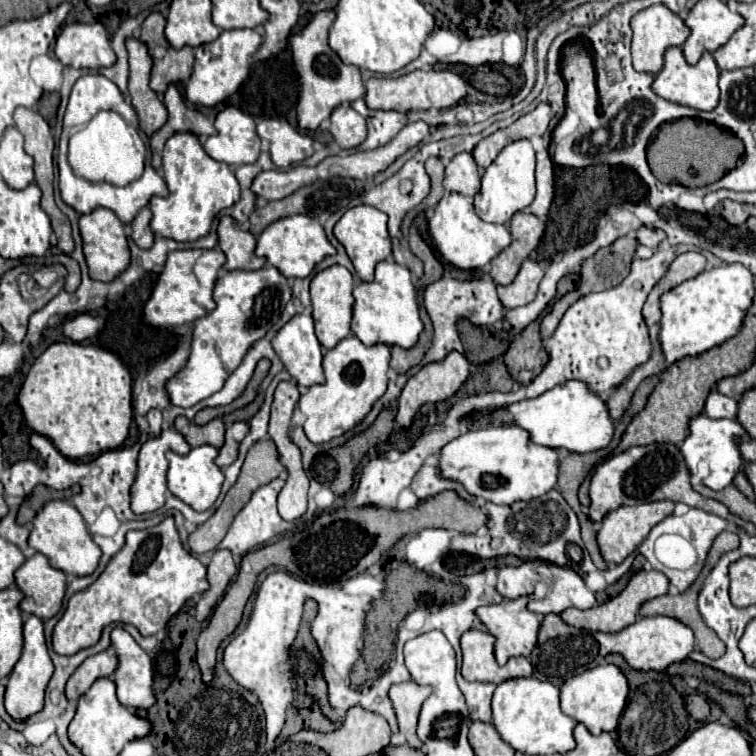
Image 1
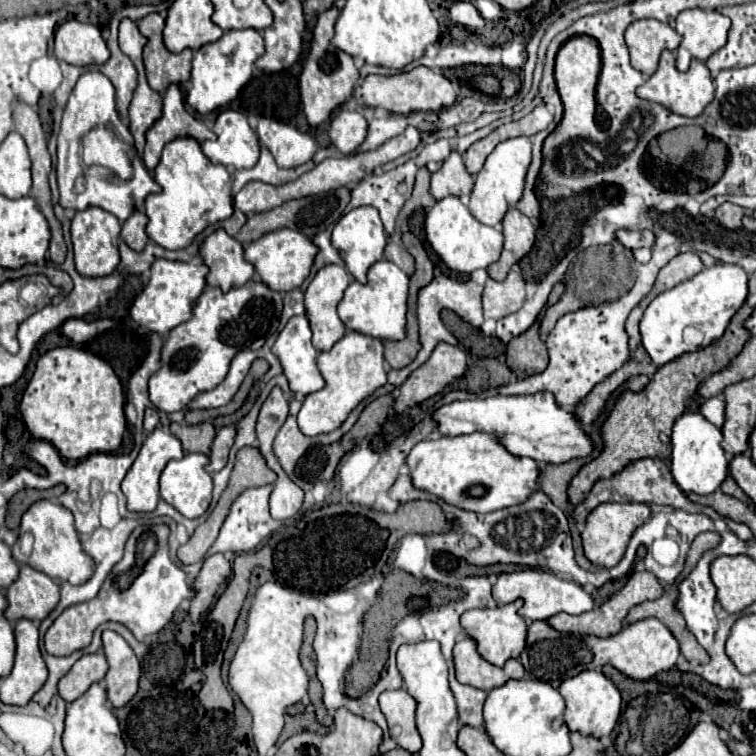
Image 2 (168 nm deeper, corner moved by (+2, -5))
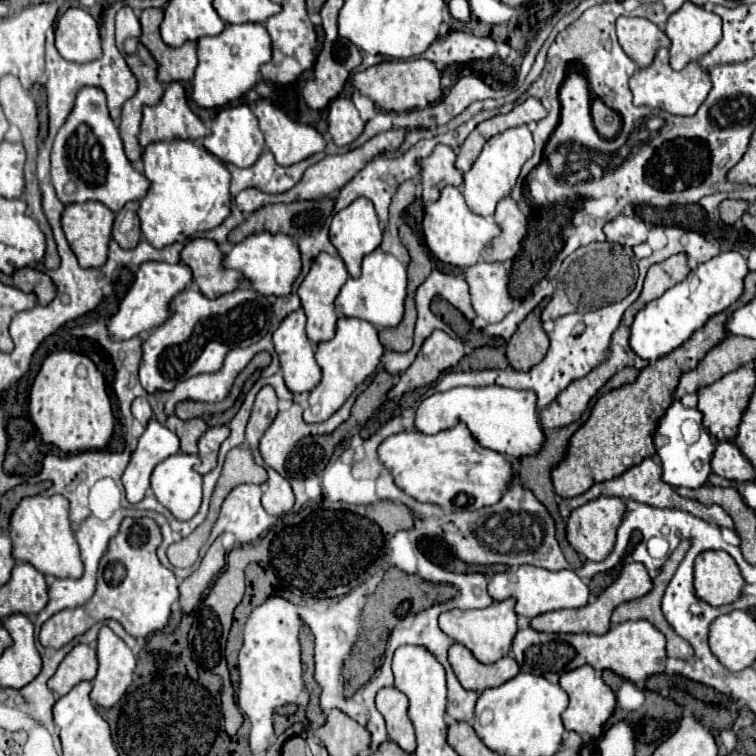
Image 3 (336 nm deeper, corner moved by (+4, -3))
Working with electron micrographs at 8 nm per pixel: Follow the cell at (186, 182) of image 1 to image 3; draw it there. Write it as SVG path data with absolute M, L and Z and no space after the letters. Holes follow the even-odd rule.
M183 139L151 143L143 151L143 165L151 187L141 199L137 215L141 219L143 237L155 249L163 249L175 241L185 241L199 231L213 229L229 217L231 173L203 147Z

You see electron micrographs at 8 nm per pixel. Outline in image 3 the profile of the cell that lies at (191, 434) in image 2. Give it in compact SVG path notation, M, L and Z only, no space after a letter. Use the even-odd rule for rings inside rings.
M175 415L167 417L165 421L165 427L169 427L181 441L181 451L183 453L197 453L197 441L199 437L207 431L207 423L203 419L189 419L189 421L183 421Z

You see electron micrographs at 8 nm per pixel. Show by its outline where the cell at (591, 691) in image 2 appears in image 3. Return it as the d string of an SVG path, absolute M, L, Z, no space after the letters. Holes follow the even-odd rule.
M583 665L579 669L573 669L565 675L561 675L559 685L569 695L569 707L563 711L565 729L577 731L577 733L589 735L589 737L601 737L605 723L613 715L613 709L615 709L615 693L611 691L611 687L605 685L605 681L599 677L599 673L589 665Z

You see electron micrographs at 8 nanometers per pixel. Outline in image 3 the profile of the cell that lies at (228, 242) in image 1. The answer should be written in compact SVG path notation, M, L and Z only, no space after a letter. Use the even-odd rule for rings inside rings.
M191 239L183 251L181 261L191 267L193 281L199 285L201 293L209 299L217 299L229 291L235 291L243 281L243 273L223 267L225 253L213 239Z

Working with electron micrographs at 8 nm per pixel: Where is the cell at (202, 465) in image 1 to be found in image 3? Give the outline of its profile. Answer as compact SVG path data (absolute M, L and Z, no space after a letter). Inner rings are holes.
M177 453L159 463L151 475L151 489L161 505L165 505L179 521L189 521L201 507L201 475L195 471L197 455Z

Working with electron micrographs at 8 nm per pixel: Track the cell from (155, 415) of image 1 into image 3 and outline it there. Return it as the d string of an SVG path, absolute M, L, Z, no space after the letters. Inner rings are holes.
M135 399L135 401L133 401L131 411L133 411L133 417L135 417L143 427L145 427L145 425L149 423L149 419L153 417L151 407L149 407L149 401L147 401L147 399Z

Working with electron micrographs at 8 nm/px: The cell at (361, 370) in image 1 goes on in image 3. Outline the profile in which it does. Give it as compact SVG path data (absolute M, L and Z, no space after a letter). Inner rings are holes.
M345 319L337 321L337 335L331 341L325 341L317 347L315 359L323 371L321 383L309 393L309 407L303 411L305 423L323 423L327 421L341 405L349 399L349 395L361 385L371 373L375 373L379 361L383 357L383 345L379 341L377 329L363 319Z

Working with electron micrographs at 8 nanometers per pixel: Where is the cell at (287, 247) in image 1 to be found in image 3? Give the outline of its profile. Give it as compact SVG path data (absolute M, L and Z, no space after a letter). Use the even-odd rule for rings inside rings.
M269 231L255 233L241 243L237 243L225 257L225 267L239 269L253 285L253 289L261 295L289 295L293 289L295 279L301 273L301 253L295 241L289 235L275 233L271 235Z

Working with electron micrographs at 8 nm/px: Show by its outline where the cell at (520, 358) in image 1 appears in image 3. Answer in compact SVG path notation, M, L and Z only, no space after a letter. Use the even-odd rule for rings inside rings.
M531 311L509 339L507 359L513 369L529 371L547 355L547 349L549 349L549 339L541 327L541 319L535 311Z

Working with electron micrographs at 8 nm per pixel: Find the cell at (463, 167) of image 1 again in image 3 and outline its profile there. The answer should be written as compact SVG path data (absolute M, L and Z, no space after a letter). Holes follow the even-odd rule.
M437 145L433 155L421 159L421 187L423 199L435 201L445 185L459 187L463 173L455 167L455 151L447 145Z

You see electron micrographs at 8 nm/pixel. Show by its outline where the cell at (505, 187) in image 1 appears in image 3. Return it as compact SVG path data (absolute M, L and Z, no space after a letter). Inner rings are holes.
M527 125L521 127L513 127L509 131L503 131L499 135L495 135L493 139L489 139L481 151L481 155L477 157L477 161L473 163L471 171L467 171L465 183L463 183L463 197L467 207L481 215L481 217L491 217L495 213L497 203L507 197L511 193L511 189L515 187L515 181L519 177L519 171L523 167L523 163L533 155L533 137L531 131L527 129Z

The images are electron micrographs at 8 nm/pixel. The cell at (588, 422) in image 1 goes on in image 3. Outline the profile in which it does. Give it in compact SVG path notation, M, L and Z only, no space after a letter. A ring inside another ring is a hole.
M455 387L445 393L435 393L419 405L415 427L421 433L439 433L453 429L461 421L483 447L515 459L537 455L547 439L539 421L537 395L507 387Z

